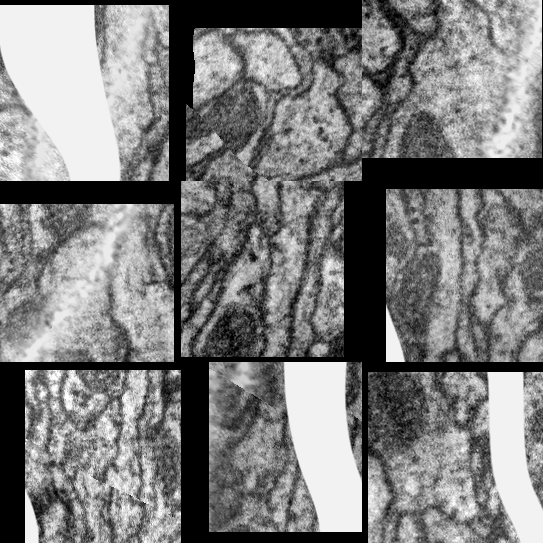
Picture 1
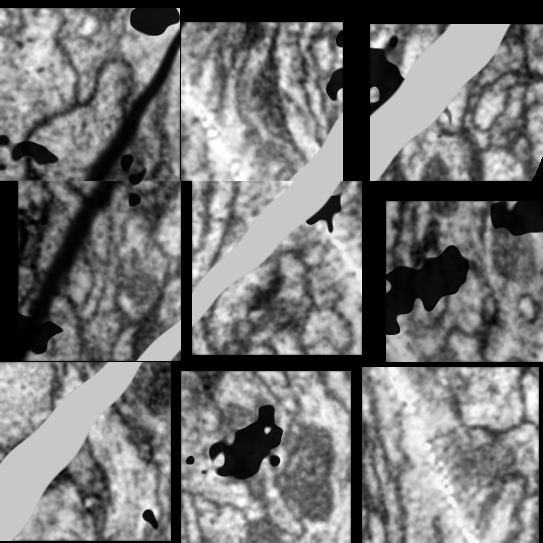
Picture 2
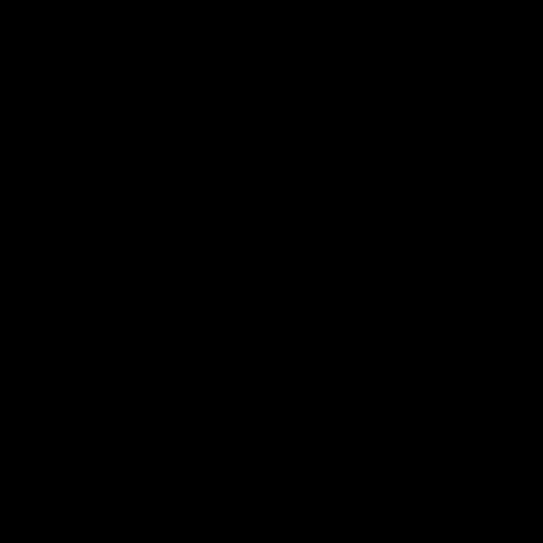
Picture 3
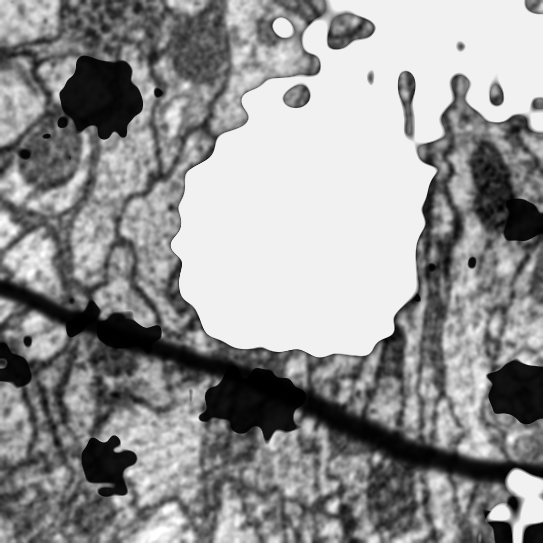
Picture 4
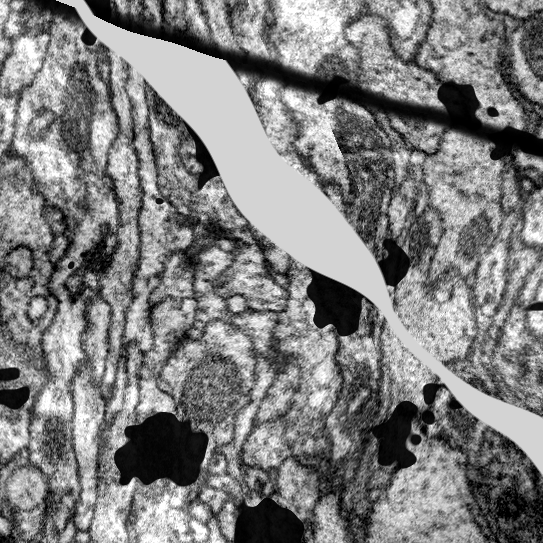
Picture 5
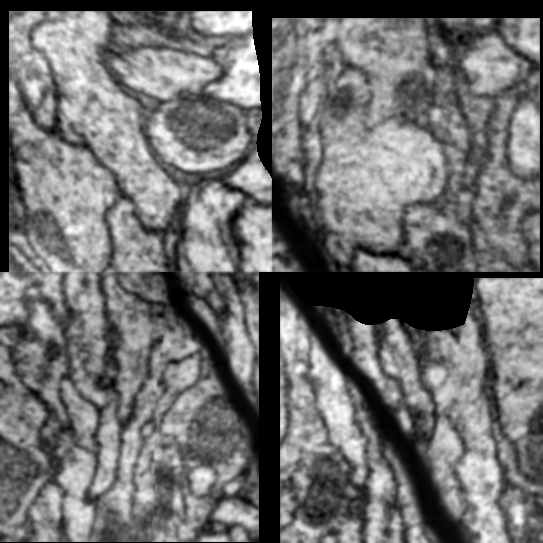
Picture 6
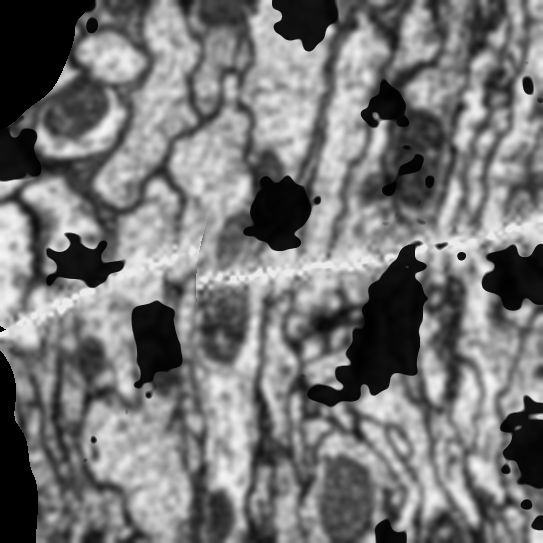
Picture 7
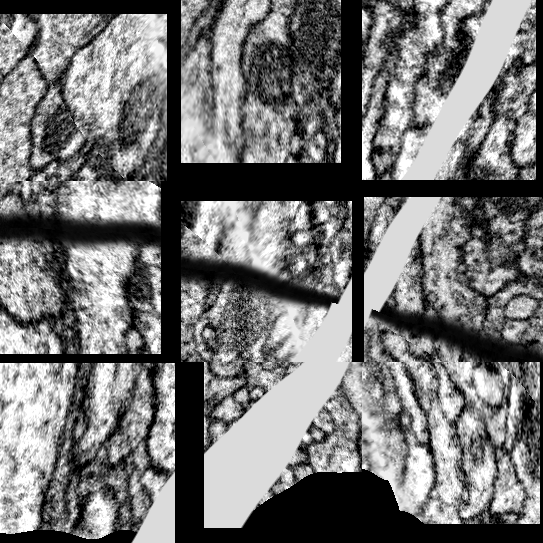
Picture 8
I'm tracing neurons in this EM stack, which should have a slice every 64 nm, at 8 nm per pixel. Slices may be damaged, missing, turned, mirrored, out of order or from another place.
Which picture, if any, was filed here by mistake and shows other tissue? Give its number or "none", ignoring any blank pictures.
none

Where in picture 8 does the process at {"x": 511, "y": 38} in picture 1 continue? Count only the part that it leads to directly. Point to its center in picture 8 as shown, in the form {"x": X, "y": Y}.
{"x": 115, "y": 79}

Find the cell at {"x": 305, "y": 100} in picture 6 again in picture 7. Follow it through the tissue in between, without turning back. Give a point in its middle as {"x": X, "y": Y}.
{"x": 192, "y": 415}

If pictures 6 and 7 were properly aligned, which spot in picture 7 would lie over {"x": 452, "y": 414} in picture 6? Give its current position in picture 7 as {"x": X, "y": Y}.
{"x": 353, "y": 161}

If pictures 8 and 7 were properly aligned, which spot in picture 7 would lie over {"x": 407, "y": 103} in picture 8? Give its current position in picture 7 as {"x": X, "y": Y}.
{"x": 481, "y": 186}

